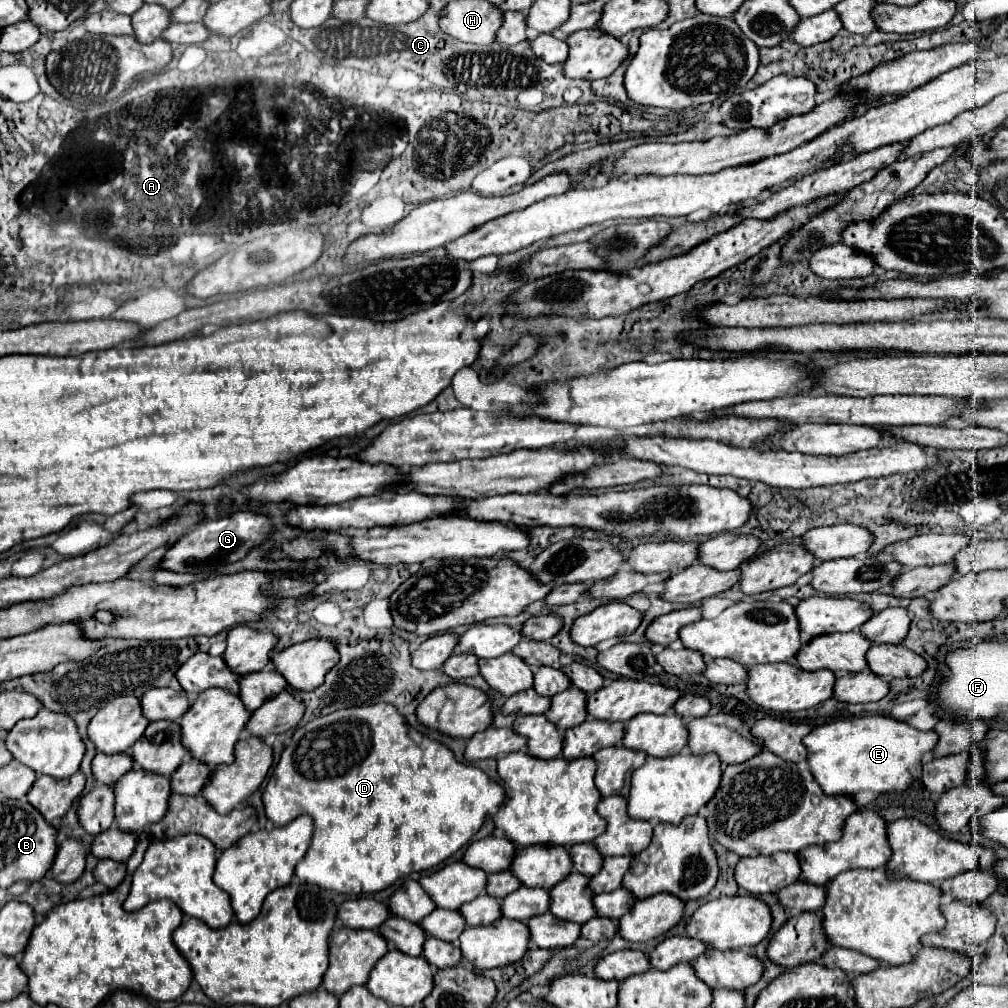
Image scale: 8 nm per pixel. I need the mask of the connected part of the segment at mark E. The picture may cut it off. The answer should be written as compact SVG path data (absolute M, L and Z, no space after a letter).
M861 716L861 718L847 718L847 720L837 720L825 726L815 726L803 740L809 756L807 764L817 780L821 784L821 790L825 794L843 794L843 796L853 796L857 792L901 792L911 784L911 774L909 768L919 764L923 754L931 752L933 746L937 744L937 734L935 732L921 732L915 730L903 722L897 722L893 718L885 716Z

